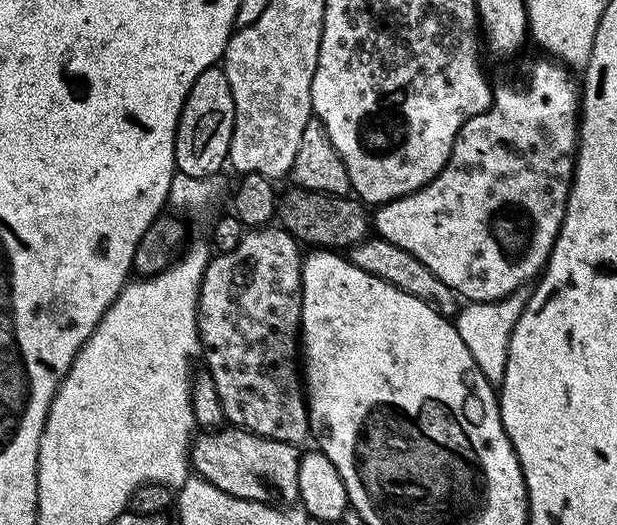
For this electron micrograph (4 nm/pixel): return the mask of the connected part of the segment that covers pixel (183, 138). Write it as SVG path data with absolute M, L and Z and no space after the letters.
M221 67L203 71L191 87L179 115L175 135L175 169L183 177L209 179L226 164L235 127L235 102L227 75Z

